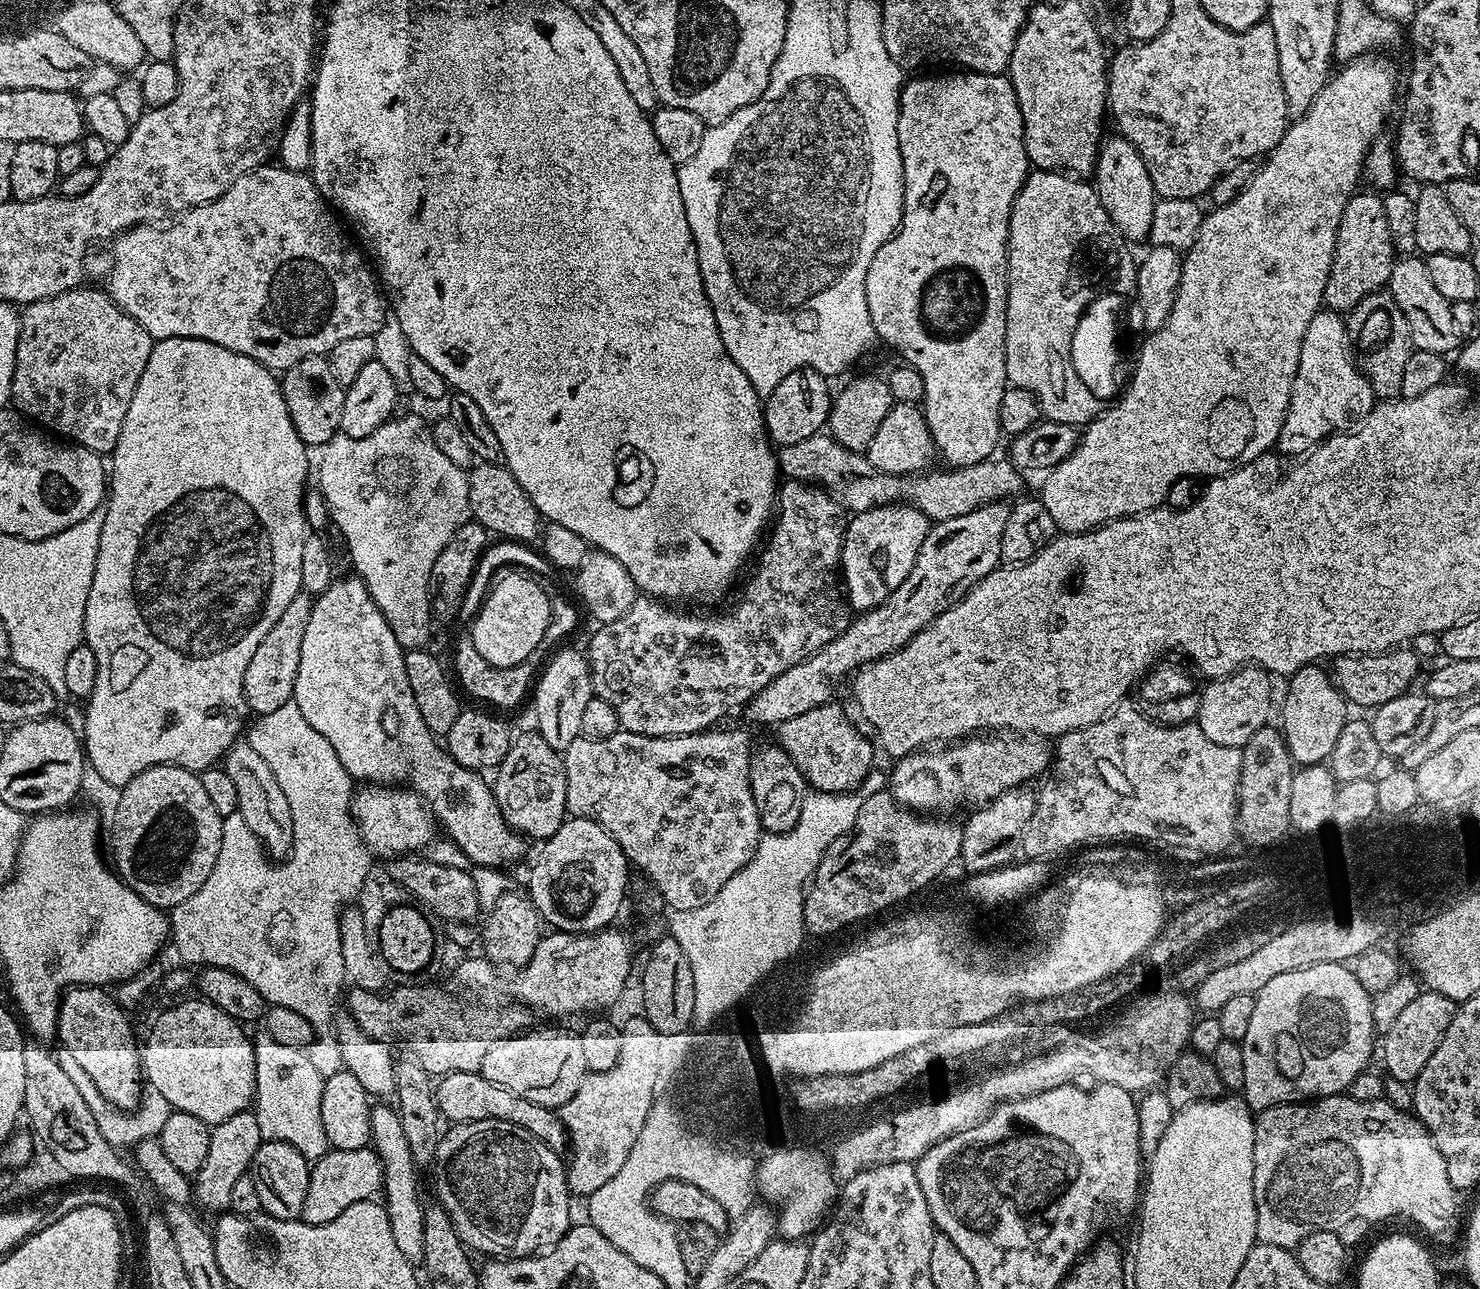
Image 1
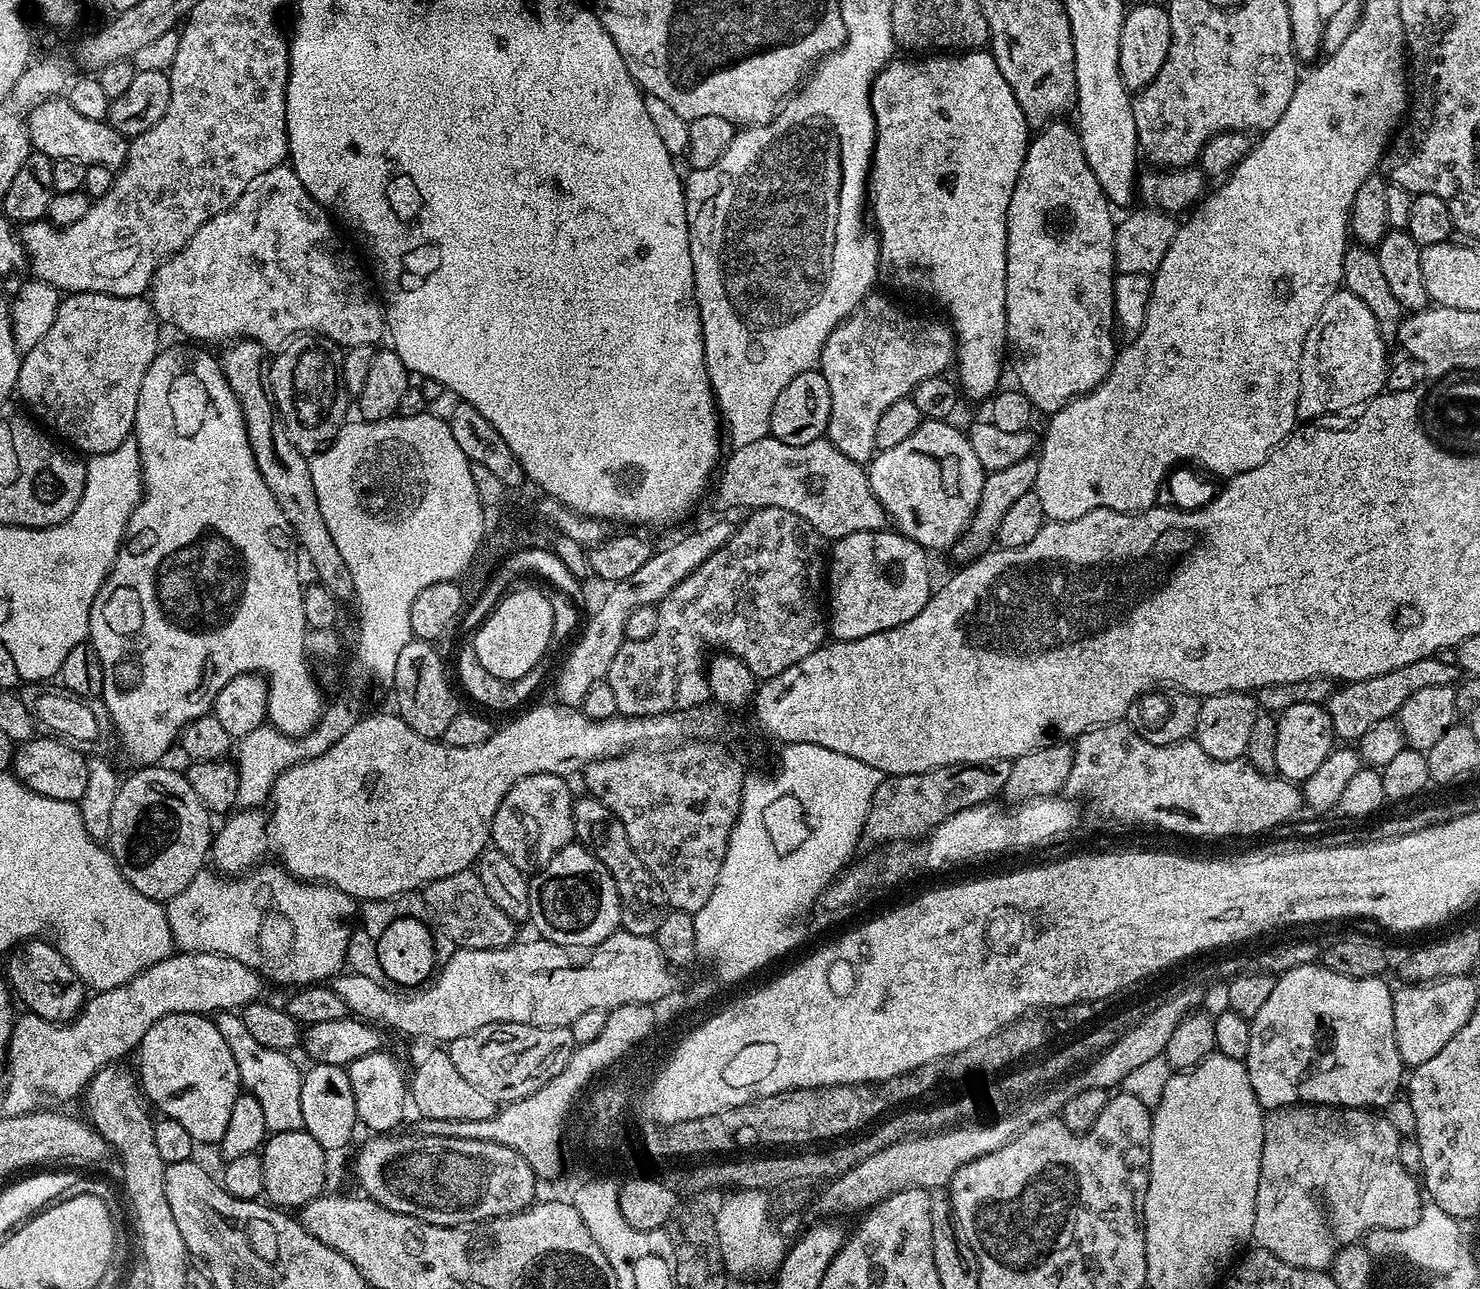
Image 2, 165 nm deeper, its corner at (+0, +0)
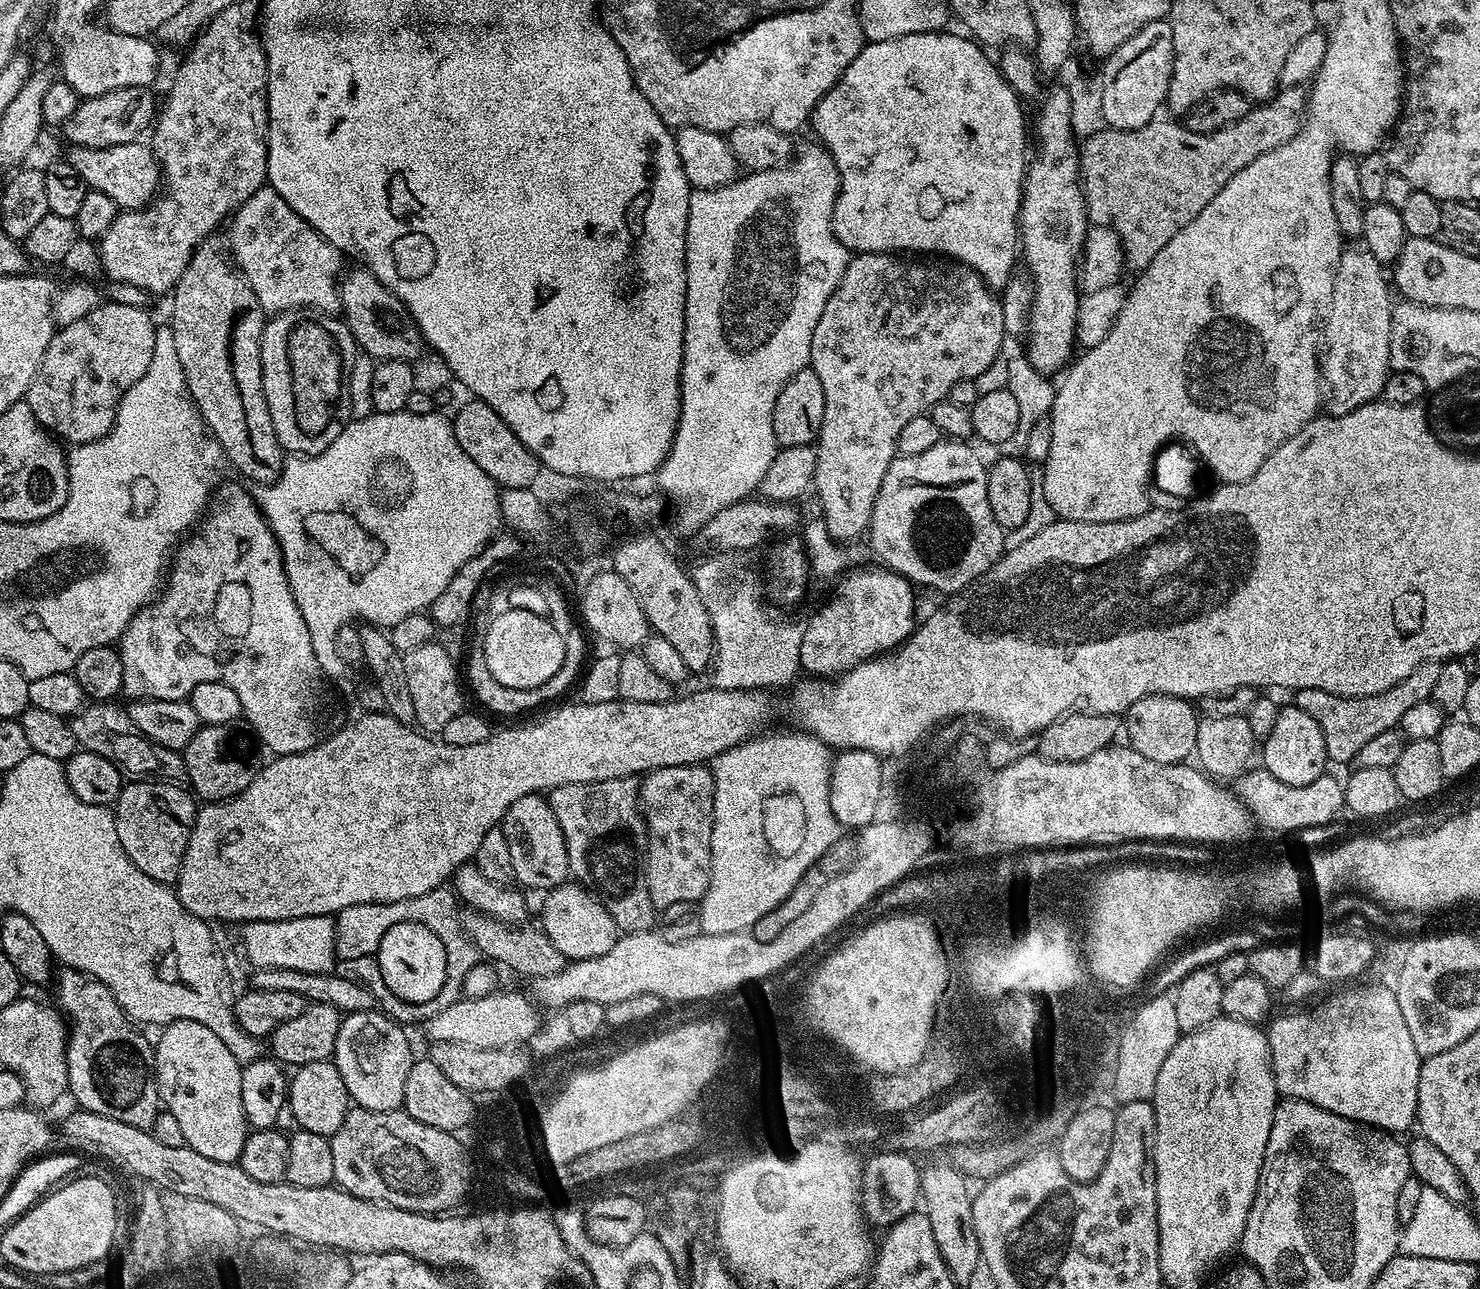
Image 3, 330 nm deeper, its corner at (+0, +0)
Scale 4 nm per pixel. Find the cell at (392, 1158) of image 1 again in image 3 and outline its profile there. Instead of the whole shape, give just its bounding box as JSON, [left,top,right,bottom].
[334,1010,414,1112]

